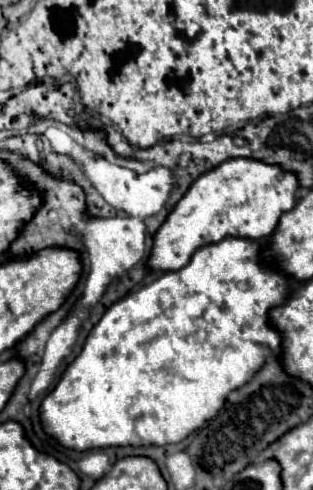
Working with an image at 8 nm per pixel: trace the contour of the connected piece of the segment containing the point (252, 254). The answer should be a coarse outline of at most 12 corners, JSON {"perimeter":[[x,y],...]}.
{"perimeter":[[198,249],[40,403],[74,451],[180,443],[278,353],[288,277]]}

